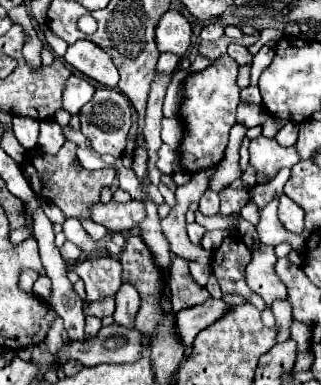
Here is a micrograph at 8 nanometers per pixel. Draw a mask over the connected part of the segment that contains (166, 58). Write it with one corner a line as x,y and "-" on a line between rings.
163,52
163,54
160,54
157,62
157,72
173,72
179,60
181,60
181,58
179,58
177,54

